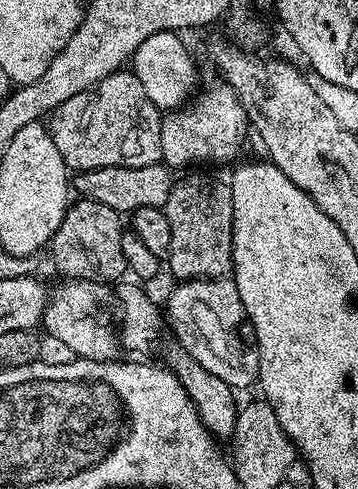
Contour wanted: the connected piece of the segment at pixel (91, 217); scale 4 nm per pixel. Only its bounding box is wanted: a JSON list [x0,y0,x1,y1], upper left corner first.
[51,197,127,283]

